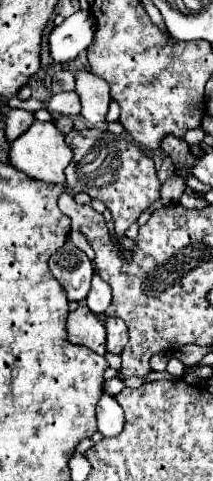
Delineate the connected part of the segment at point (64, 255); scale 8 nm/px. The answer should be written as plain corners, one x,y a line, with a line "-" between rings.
65,242
65,246
49,258
49,268
67,292
69,302
83,302
83,298
87,298
93,278
93,264
83,250
75,248
71,242

